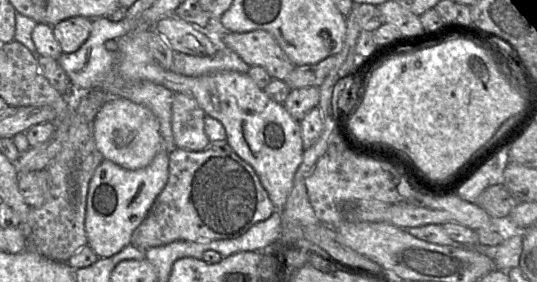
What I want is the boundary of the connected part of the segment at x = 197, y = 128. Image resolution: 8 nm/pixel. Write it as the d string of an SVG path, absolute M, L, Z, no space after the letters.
M174 92L172 102L172 132L175 148L201 151L210 143L205 133L206 114L196 99L181 92Z

